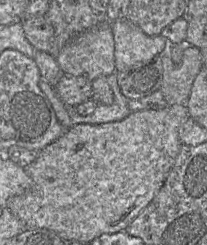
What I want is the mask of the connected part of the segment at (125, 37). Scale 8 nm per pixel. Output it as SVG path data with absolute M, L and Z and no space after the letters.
M126 18L117 19L116 21L111 23L111 27L115 45L114 56L115 56L116 72L126 71L138 64L147 62L153 59L154 57L161 55L169 47L169 45L178 45L178 44L169 44L167 39L163 37L161 34L157 36L146 35L138 26L136 26Z

